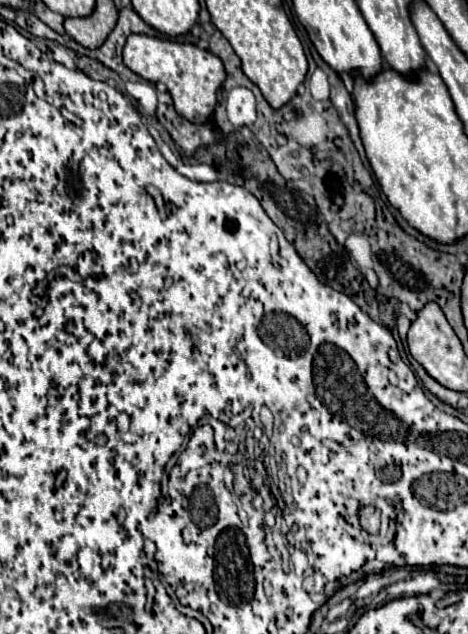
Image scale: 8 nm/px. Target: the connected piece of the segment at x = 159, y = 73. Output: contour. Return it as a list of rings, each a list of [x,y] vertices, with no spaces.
[[[129,35],[123,47],[123,63],[139,77],[151,83],[163,83],[171,93],[179,115],[191,123],[209,121],[217,103],[217,89],[225,79],[225,69],[217,55],[191,43],[177,43],[149,35]]]

